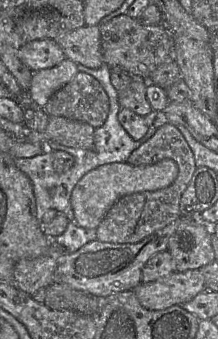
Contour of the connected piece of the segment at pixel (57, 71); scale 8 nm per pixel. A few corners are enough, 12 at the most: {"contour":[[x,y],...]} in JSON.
{"contour":[[65,59],[33,72],[28,97],[44,108],[51,96],[78,73]]}

